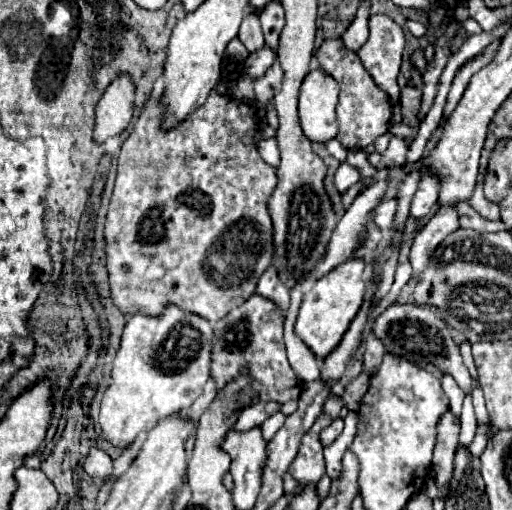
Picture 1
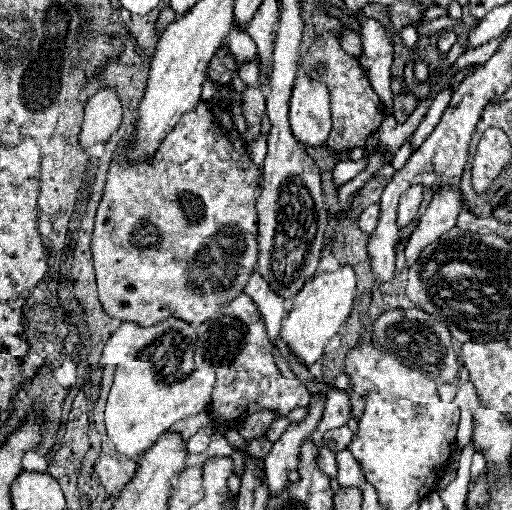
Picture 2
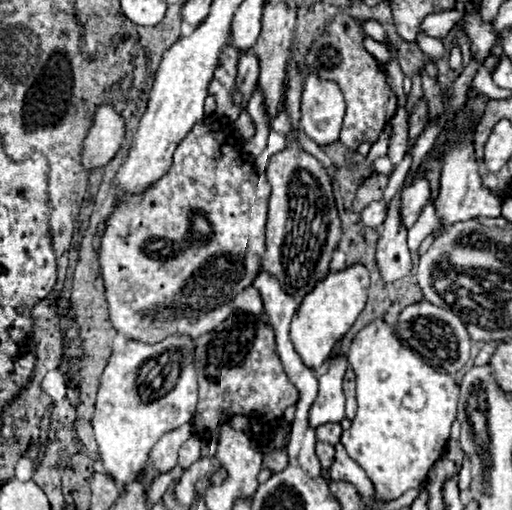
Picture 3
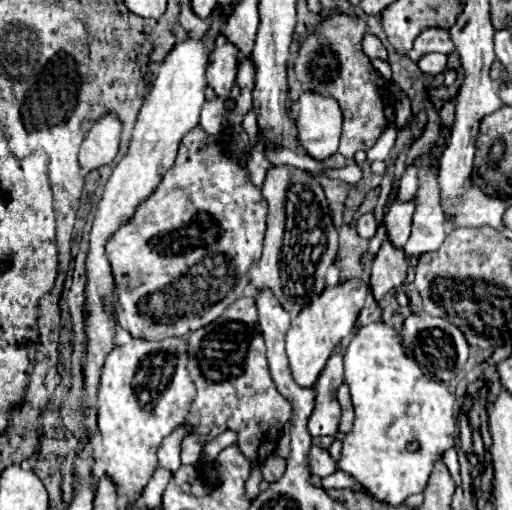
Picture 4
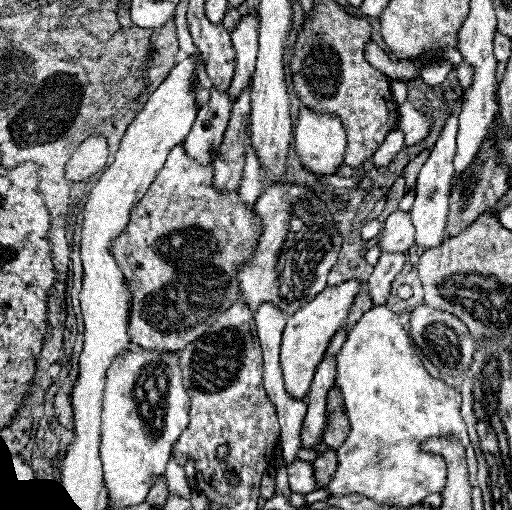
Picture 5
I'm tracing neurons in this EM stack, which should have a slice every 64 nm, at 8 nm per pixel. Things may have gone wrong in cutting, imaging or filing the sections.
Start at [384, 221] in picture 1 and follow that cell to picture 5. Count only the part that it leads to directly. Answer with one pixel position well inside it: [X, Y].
[370, 233]

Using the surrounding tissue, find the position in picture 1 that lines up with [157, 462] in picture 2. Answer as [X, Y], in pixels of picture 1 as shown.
[148, 461]

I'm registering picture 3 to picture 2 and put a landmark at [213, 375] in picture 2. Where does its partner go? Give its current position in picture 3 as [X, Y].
[201, 383]

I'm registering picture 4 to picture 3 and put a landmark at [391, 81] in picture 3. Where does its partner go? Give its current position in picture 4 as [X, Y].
[388, 90]

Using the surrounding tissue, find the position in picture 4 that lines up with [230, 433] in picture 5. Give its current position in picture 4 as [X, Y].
[231, 425]

